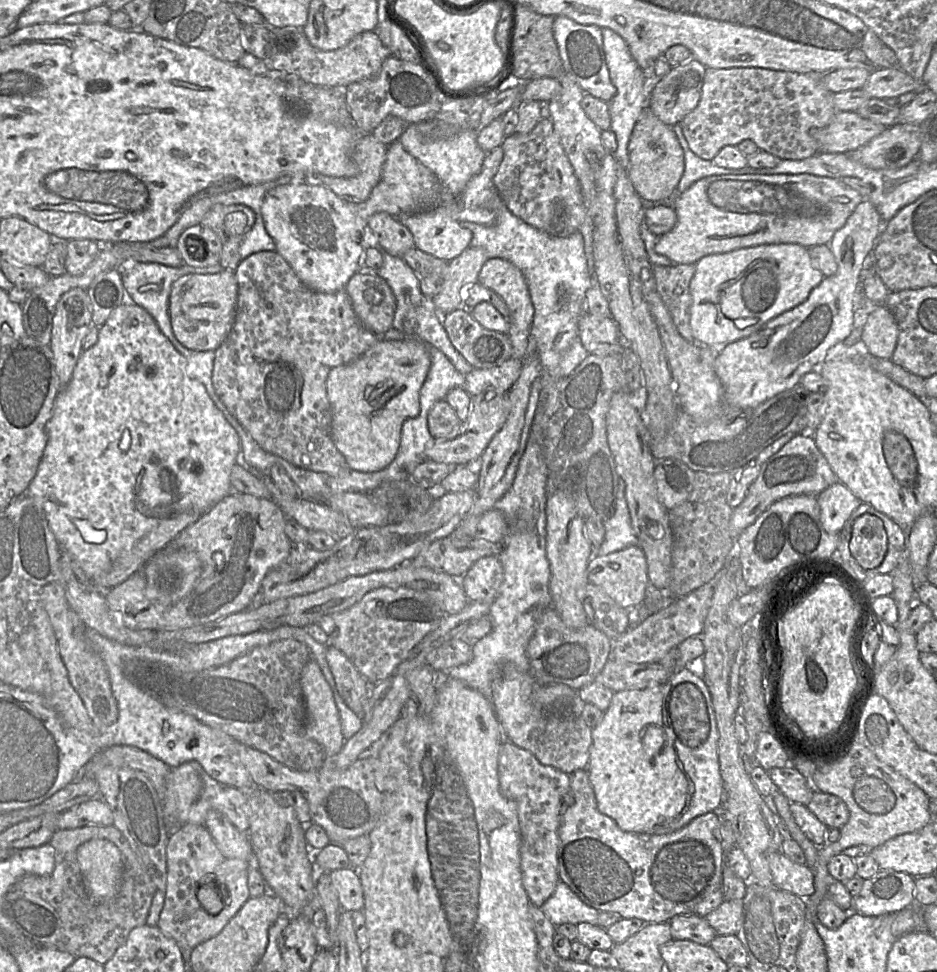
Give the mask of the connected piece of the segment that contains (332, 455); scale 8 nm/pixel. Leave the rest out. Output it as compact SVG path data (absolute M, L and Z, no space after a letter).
M260 251L241 259L234 273L238 284L234 323L227 338L214 351L212 384L217 396L228 411L266 452L282 457L297 467L315 472L323 472L330 476L338 476L340 473L346 473L350 467L331 437L332 413L327 395L327 377L332 368L348 364L364 354L377 342L380 336L364 327L360 322L345 289L333 293L323 293L309 288L301 282L288 262L276 251Z

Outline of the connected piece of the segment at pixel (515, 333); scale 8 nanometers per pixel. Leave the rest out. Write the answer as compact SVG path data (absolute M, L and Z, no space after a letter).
M489 258L482 266L478 281L485 287L496 292L506 303L509 310L509 329L507 337L512 347L512 358L524 359L531 338L531 325L534 316L534 306L529 294L526 280L520 271L511 262L502 258Z

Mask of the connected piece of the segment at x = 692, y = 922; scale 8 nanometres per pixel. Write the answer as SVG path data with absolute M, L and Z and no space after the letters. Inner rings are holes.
M694 913L674 916L669 921L669 925L674 940L689 940L701 945L709 945L717 936L705 918Z

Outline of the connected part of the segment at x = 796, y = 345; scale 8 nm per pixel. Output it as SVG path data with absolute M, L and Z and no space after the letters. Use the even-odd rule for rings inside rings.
M864 199L827 244L838 265L837 272L824 277L800 305L773 318L749 337L724 345L716 352L714 371L723 388L725 411L756 407L793 388L804 374L816 370L826 360L830 348L849 336L855 321L855 293L860 289L864 266L882 229L878 211Z

